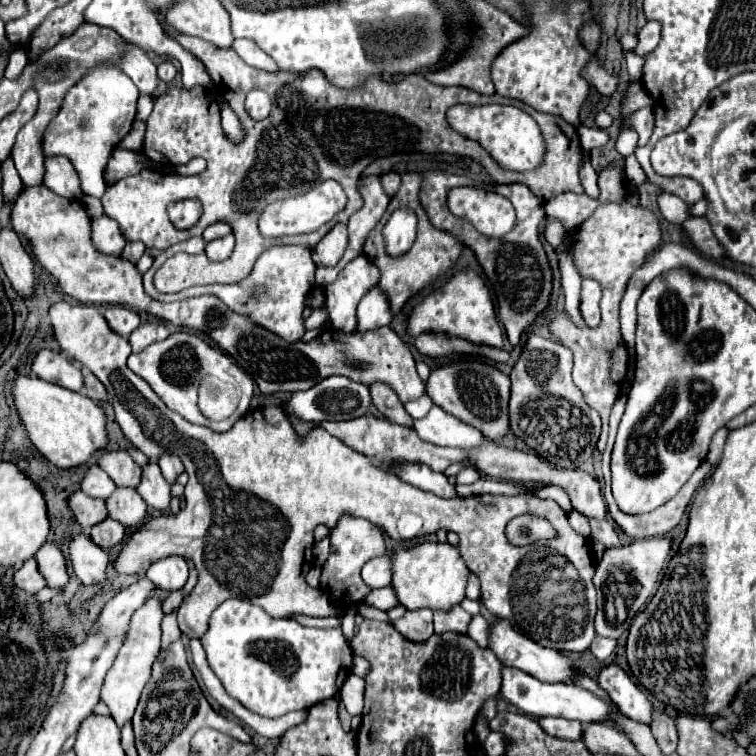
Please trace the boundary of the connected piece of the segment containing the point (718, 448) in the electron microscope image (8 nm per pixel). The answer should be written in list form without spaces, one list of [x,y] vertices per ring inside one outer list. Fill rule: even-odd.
[[[722,427],[722,429],[718,429],[716,433],[714,433],[714,437],[712,437],[712,443],[710,443],[710,453],[708,453],[708,461],[712,461],[712,465],[716,465],[718,461],[720,461],[720,457],[722,457],[722,449],[724,449],[724,443],[726,443],[726,437],[728,437],[728,429],[726,427]]]

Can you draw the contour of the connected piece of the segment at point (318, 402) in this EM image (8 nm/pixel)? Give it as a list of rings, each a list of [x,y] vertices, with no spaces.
[[[334,375],[320,381],[308,391],[294,393],[292,399],[284,405],[284,411],[292,411],[296,417],[302,417],[304,421],[350,421],[366,415],[368,405],[370,405],[370,391],[366,385],[350,381],[348,377],[342,375]]]

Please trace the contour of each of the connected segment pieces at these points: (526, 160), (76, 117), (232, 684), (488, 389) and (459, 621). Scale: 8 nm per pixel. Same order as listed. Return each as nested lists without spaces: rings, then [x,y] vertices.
[[[454,105],[448,111],[448,123],[460,135],[480,143],[484,147],[484,151],[502,169],[524,173],[524,171],[538,169],[544,163],[546,141],[542,137],[542,131],[540,131],[538,123],[522,109],[516,109],[512,105],[486,105],[486,107]]]
[[[114,67],[92,69],[78,85],[74,85],[74,89],[66,93],[58,117],[54,117],[54,121],[46,127],[42,143],[44,155],[66,155],[80,175],[84,195],[100,199],[106,191],[104,167],[114,147],[126,137],[132,127],[132,121],[136,117],[136,99],[138,89],[124,73]]]
[[[226,601],[210,617],[210,627],[202,635],[202,647],[206,651],[208,663],[216,677],[222,681],[226,693],[240,701],[246,709],[276,719],[290,711],[310,709],[330,697],[334,697],[344,679],[352,671],[352,651],[348,641],[342,635],[340,627],[336,629],[314,629],[304,627],[294,619],[274,619],[262,607],[254,607],[248,601]]]
[[[456,361],[444,367],[436,367],[428,379],[430,399],[440,405],[452,417],[476,427],[488,441],[500,441],[508,435],[508,399],[510,399],[510,379],[488,363],[480,361]]]
[[[462,607],[452,609],[450,613],[434,613],[434,631],[436,633],[454,631],[460,635],[468,635],[470,621],[472,621],[472,615],[468,615]]]

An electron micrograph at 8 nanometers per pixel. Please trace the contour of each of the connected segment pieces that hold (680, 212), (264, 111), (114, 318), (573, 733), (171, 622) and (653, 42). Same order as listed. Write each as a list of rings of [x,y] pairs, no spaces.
[[[662,191],[658,195],[658,207],[660,207],[662,217],[676,225],[682,225],[690,217],[690,207],[682,199],[678,199],[676,195],[672,195],[668,191]]]
[[[252,90],[245,100],[245,109],[254,120],[266,118],[272,108],[272,100],[266,93],[261,90]]]
[[[120,305],[108,307],[108,309],[104,311],[104,317],[106,317],[108,325],[112,327],[112,331],[116,331],[118,335],[124,335],[124,337],[128,337],[128,335],[140,325],[138,313],[132,311],[132,309],[120,307]]]
[[[540,719],[538,723],[542,723],[542,727],[546,729],[546,733],[560,737],[560,739],[582,739],[582,731],[584,725],[578,721],[570,721],[570,719]]]
[[[170,613],[170,615],[163,617],[161,649],[166,650],[172,644],[172,641],[180,639],[180,635],[182,635],[182,631],[176,625],[176,613]]]
[[[648,21],[648,23],[638,31],[638,49],[636,49],[636,55],[644,57],[646,53],[654,51],[654,47],[656,47],[658,41],[660,41],[660,31],[662,31],[660,21]]]

